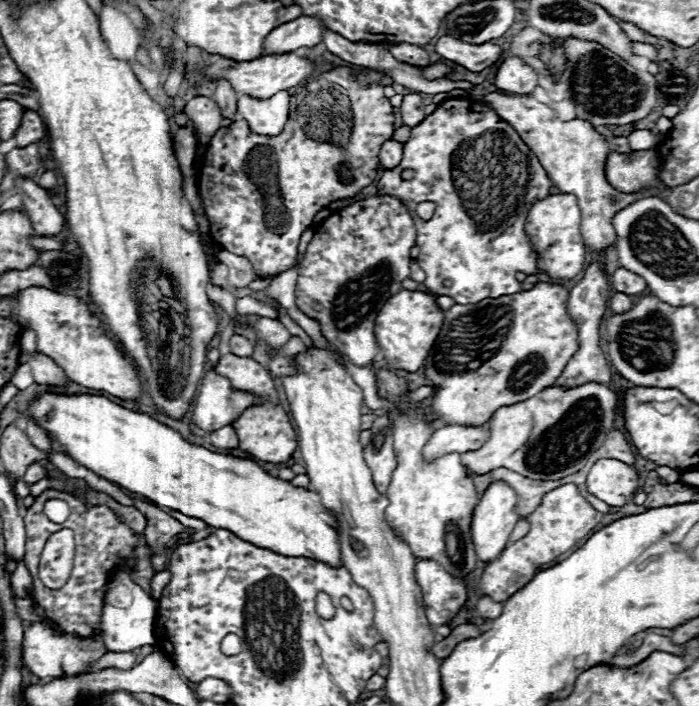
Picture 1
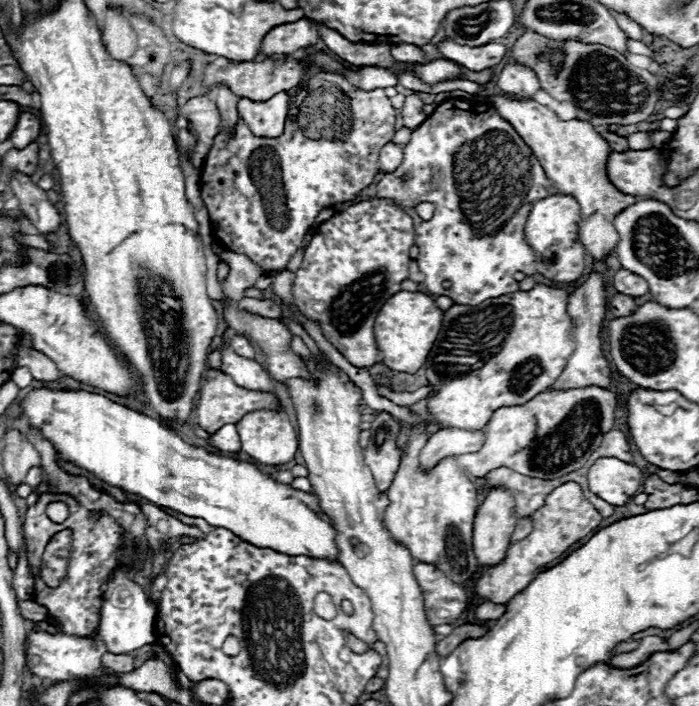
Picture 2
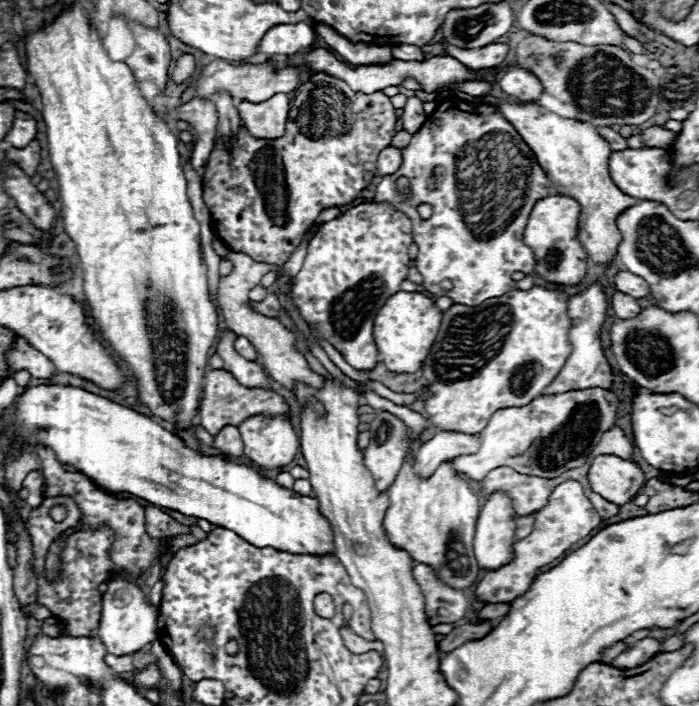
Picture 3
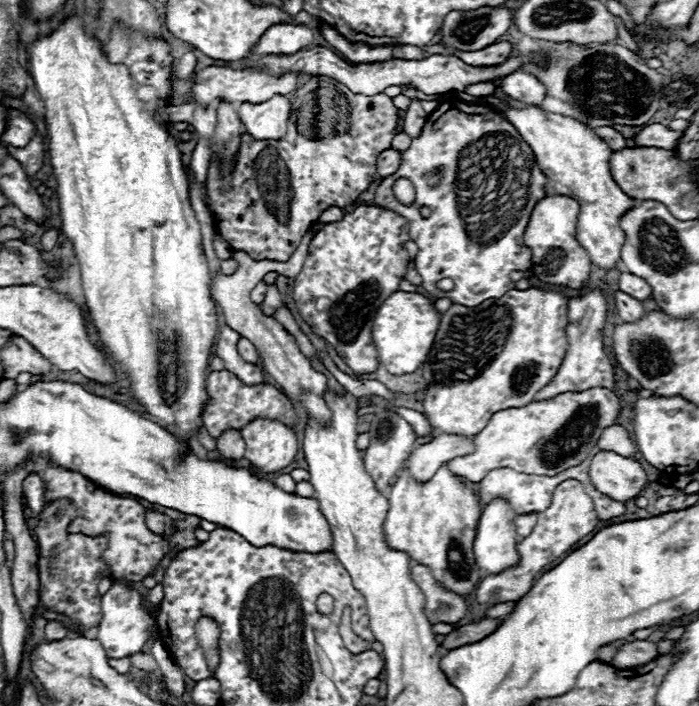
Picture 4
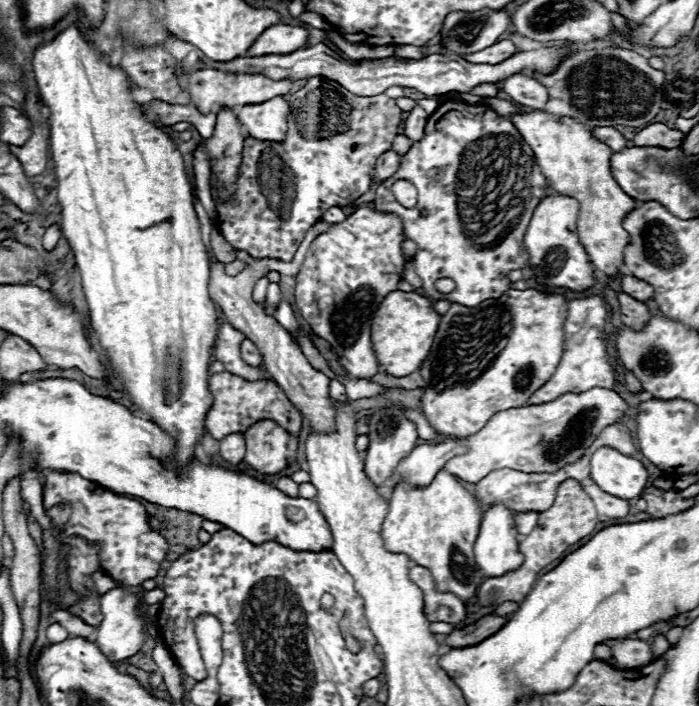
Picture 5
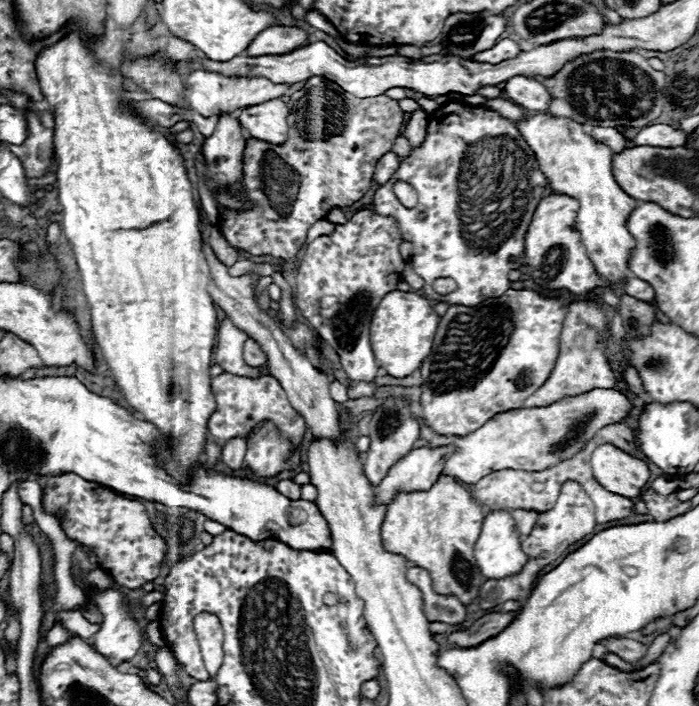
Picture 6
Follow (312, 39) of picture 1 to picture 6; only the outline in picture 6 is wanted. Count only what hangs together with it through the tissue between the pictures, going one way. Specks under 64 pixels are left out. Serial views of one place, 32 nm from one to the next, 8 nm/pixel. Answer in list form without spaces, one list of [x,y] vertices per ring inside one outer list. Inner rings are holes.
[[[270,26],[254,38],[246,48],[246,56],[264,56],[264,54],[288,54],[304,46],[306,32],[296,26]]]

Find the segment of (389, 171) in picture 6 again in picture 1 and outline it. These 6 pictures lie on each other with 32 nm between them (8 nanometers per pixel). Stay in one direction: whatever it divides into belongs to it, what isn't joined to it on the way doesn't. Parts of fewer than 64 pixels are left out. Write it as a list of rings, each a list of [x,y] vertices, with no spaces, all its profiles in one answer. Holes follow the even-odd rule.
[[[394,138],[386,140],[382,144],[382,150],[380,150],[380,166],[386,170],[398,166],[398,162],[402,160],[402,148],[404,148],[404,144],[396,142]]]

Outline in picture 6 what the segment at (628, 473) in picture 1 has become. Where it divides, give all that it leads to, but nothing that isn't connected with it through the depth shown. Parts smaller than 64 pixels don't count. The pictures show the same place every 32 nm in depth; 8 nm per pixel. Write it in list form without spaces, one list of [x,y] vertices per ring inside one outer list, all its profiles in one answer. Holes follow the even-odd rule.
[[[610,444],[598,446],[592,452],[590,464],[596,482],[604,490],[624,498],[640,496],[650,480],[650,470],[642,460]]]

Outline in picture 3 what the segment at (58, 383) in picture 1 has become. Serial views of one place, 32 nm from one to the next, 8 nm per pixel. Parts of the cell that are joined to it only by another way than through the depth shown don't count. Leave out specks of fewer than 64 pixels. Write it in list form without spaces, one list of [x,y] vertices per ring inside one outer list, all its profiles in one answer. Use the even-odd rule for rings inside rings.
[[[16,338],[14,342],[14,348],[10,350],[10,354],[6,354],[8,362],[10,362],[10,376],[14,376],[16,370],[22,370],[26,368],[34,378],[54,378],[56,374],[56,368],[54,364],[44,356],[40,354],[38,350],[34,350],[24,338]]]

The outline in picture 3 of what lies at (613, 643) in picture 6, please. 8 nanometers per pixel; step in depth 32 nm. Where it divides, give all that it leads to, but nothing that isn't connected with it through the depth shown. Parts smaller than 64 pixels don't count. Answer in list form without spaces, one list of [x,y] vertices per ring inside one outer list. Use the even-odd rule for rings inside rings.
[[[644,638],[634,648],[618,654],[612,660],[612,666],[614,668],[636,668],[636,666],[648,662],[654,654],[658,654],[662,650],[664,650],[664,646],[662,646],[660,640],[656,640],[656,638]]]

